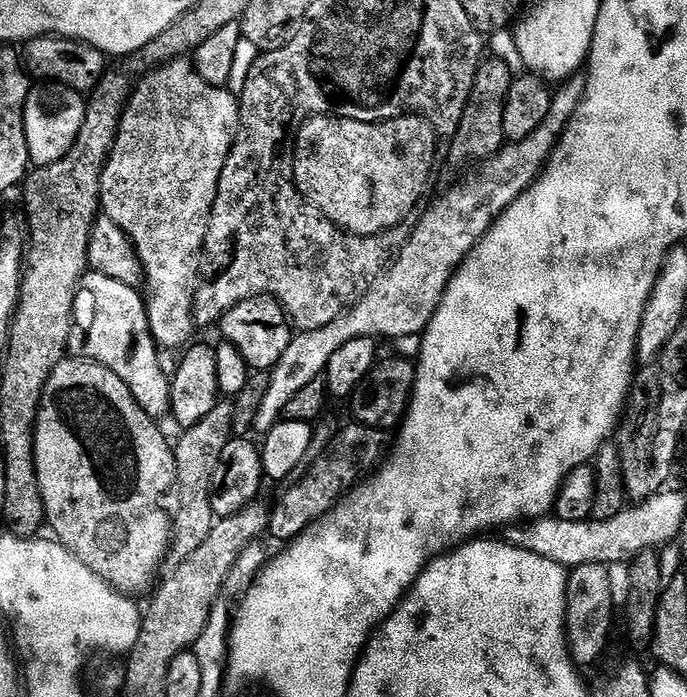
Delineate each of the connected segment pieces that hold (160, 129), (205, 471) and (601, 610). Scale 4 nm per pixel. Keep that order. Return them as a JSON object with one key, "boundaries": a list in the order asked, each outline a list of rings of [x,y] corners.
{"boundaries":[[[[181,58],[179,60],[169,60],[167,64],[161,64],[158,68],[145,71],[144,76],[136,84],[136,89],[131,89],[130,95],[124,106],[124,113],[120,119],[120,132],[116,136],[116,141],[112,147],[112,152],[108,155],[106,166],[102,170],[100,179],[100,206],[105,217],[116,223],[122,231],[132,240],[136,253],[143,264],[143,279],[148,282],[148,292],[146,290],[146,301],[148,309],[149,326],[153,338],[161,349],[180,348],[184,350],[189,347],[194,333],[194,313],[196,311],[196,290],[202,283],[202,257],[205,255],[204,243],[206,234],[210,226],[210,218],[214,210],[214,202],[218,194],[218,186],[222,178],[223,168],[227,164],[228,156],[235,146],[236,136],[242,131],[240,126],[240,101],[235,95],[228,93],[227,87],[215,88],[213,84],[207,84],[200,77],[199,71],[191,59]]],[[[228,402],[217,403],[216,409],[193,428],[183,433],[180,441],[175,441],[176,479],[178,496],[180,492],[180,509],[174,512],[172,530],[172,547],[170,556],[173,561],[182,561],[193,554],[210,538],[213,525],[218,518],[212,512],[212,490],[218,475],[218,469],[226,456],[229,447],[228,435],[232,432],[232,408]]],[[[586,564],[573,567],[568,572],[568,609],[564,630],[568,633],[568,651],[577,665],[592,664],[608,648],[608,635],[612,632],[614,607],[611,584],[614,576],[602,564]]]]}

